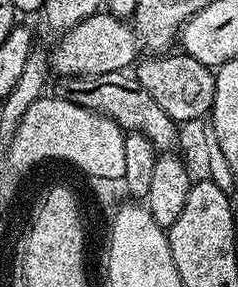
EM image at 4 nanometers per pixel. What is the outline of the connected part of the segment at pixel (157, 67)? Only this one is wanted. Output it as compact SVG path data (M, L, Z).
M166 52L161 56L146 56L150 57L146 59L143 57L136 66L136 71L138 70L137 85L144 92L148 92L148 96L152 100L156 100L156 104L160 104L160 108L164 108L164 112L168 112L168 116L176 124L194 122L197 118L205 119L214 106L215 71L209 66L200 64L200 60L196 60L184 52L174 53Z

